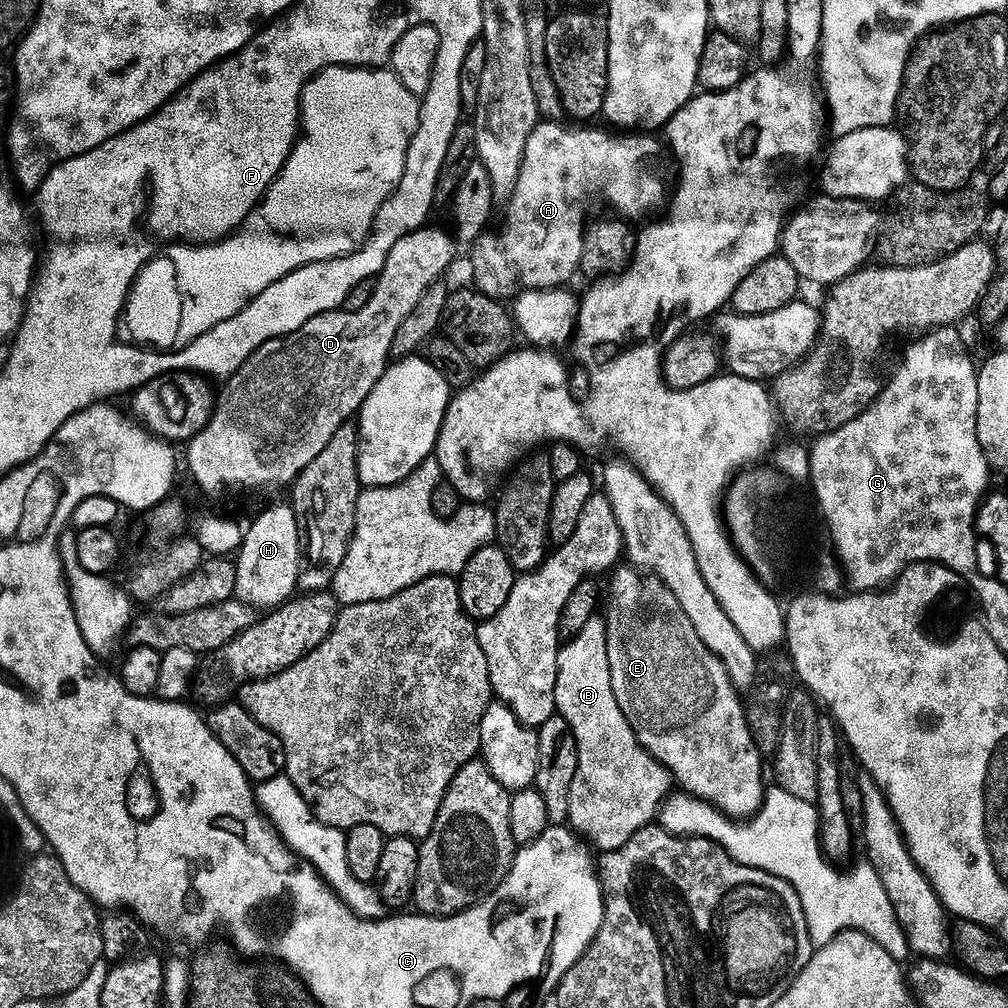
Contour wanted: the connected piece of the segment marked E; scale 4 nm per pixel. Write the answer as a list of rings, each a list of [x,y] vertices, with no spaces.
[[[632,588],[628,596],[617,602],[616,616],[624,636],[613,635],[609,649],[615,694],[630,726],[647,752],[679,783],[680,780],[684,783],[683,791],[687,795],[709,801],[733,818],[755,816],[766,799],[764,768],[760,765],[760,751],[750,734],[745,705],[740,705],[741,693],[730,682],[720,659],[698,638],[679,608],[652,608],[640,613],[639,596],[639,590]]]

